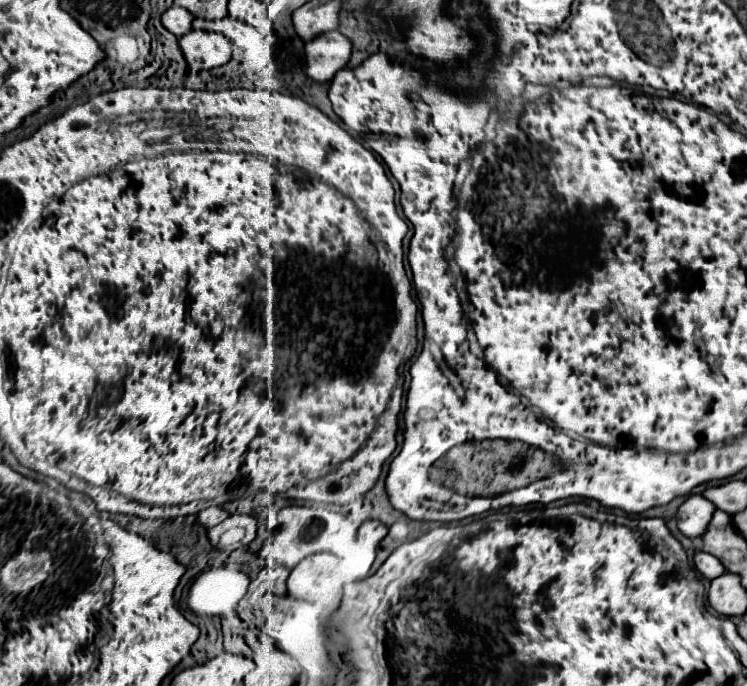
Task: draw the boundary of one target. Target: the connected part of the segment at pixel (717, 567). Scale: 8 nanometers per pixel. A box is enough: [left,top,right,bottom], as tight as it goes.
[694,550,726,580]

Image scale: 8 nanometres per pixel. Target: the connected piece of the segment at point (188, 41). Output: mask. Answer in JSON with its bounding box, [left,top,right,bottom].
[180,30,230,70]

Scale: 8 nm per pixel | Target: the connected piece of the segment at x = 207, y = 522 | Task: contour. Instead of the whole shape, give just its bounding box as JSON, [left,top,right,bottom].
[198,506,230,528]

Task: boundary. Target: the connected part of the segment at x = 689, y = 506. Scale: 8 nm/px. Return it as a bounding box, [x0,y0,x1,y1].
[678,496,716,538]

